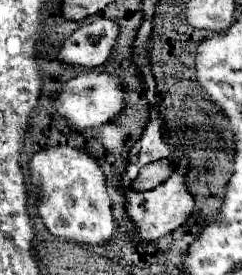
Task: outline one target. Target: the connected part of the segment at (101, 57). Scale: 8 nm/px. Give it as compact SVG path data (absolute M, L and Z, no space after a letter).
M100 17L90 23L82 23L58 49L56 59L66 65L98 67L106 63L116 43L118 25L112 19Z

